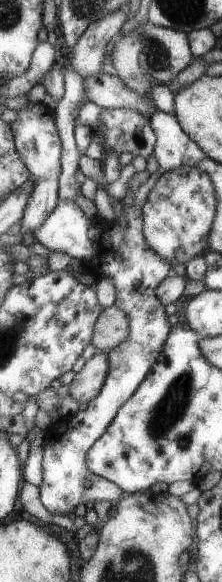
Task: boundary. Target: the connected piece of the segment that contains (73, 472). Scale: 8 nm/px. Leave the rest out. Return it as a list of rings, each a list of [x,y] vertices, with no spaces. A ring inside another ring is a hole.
[[[57,200],[57,205],[55,205],[53,211],[45,217],[43,223],[37,227],[37,231],[33,235],[37,243],[41,243],[49,251],[61,251],[61,253],[66,253],[69,257],[75,257],[87,268],[91,266],[99,267],[99,273],[103,275],[102,277],[107,277],[107,279],[113,281],[115,290],[114,306],[123,311],[127,315],[127,319],[129,319],[127,339],[117,343],[117,347],[113,347],[113,349],[106,352],[110,359],[110,371],[99,393],[89,403],[86,403],[85,409],[82,411],[77,410],[77,413],[66,416],[64,420],[58,421],[56,425],[52,425],[44,431],[41,460],[42,481],[38,488],[41,505],[49,513],[69,513],[69,509],[73,509],[79,503],[83,503],[85,506],[90,501],[98,502],[101,499],[116,503],[119,497],[121,497],[122,488],[103,479],[103,477],[93,475],[93,472],[87,469],[85,466],[85,453],[93,445],[93,442],[99,439],[107,425],[113,421],[113,417],[115,417],[119,407],[135,393],[135,390],[141,385],[143,378],[149,373],[151,366],[161,357],[163,346],[170,335],[172,327],[169,325],[169,321],[167,321],[163,303],[155,295],[157,285],[171,272],[170,263],[167,263],[167,260],[163,259],[162,256],[155,255],[155,251],[146,242],[141,209],[131,203],[131,205],[125,205],[122,212],[123,223],[121,223],[121,219],[116,218],[111,222],[104,221],[97,214],[92,219],[89,219],[75,205],[74,201]],[[85,480],[89,482],[88,487],[83,485]]]

